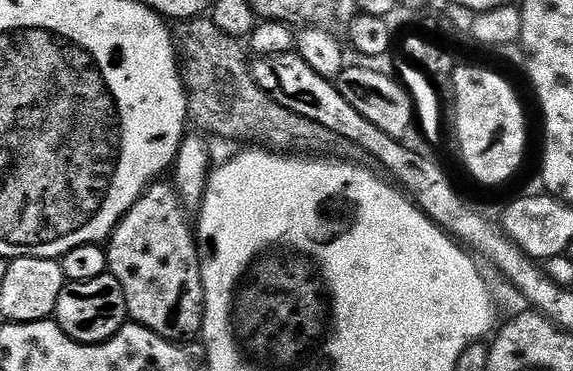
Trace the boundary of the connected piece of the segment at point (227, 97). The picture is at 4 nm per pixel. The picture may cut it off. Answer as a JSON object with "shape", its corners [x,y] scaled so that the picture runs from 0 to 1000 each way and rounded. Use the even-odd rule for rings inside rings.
{"shape":[[[342,46],[314,59],[311,73],[309,148],[316,162],[316,199],[326,240],[326,315],[339,340],[342,332],[349,342],[349,356],[363,353],[354,358],[363,367],[384,364],[389,375],[454,364],[473,383],[468,388],[494,402],[506,399],[501,394],[520,375],[558,361],[560,348],[553,334],[497,294],[497,283],[490,283],[469,251],[462,251],[455,229],[449,229],[426,119],[386,89],[368,49]]]}

